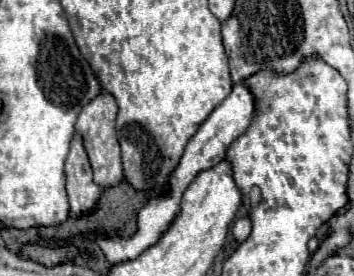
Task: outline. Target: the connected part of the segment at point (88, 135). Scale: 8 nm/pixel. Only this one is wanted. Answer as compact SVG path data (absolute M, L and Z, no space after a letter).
M102 91L96 99L92 99L82 113L78 115L76 121L76 135L82 137L84 141L84 149L88 153L92 171L94 171L94 183L100 185L100 189L118 185L122 181L122 163L120 163L120 145L114 133L114 121L116 121L116 113L118 113L118 105L114 101L114 97L106 91Z

